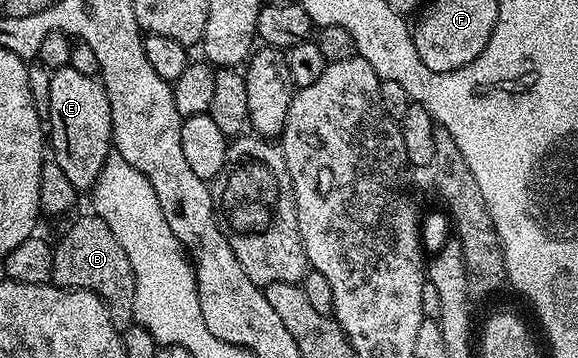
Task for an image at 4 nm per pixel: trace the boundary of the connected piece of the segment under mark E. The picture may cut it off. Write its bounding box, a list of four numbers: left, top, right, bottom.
[45,65,113,191]

